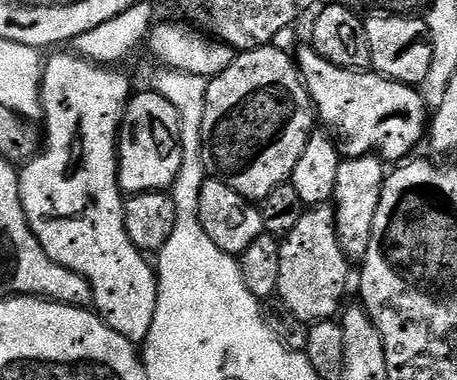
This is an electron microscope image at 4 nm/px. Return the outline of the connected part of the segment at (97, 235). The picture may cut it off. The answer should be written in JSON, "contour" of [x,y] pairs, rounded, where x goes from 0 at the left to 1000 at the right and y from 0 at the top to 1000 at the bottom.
{"contour":[[[125,134],[116,153],[101,158],[94,171],[94,189],[90,195],[90,292],[94,300],[94,321],[98,318],[98,329],[94,326],[94,389],[88,400],[81,403],[79,411],[63,416],[61,424],[53,426],[44,437],[42,463],[37,479],[42,482],[42,513],[46,516],[46,532],[50,534],[50,555],[55,558],[55,574],[59,576],[59,587],[68,597],[68,608],[77,618],[77,629],[85,629],[85,639],[94,650],[94,661],[103,661],[103,671],[112,682],[120,682],[120,692],[129,692],[138,703],[147,703],[155,713],[164,713],[173,724],[182,724],[182,734],[190,734],[190,745],[199,745],[199,766],[204,768],[204,813],[208,816],[214,834],[221,842],[230,845],[241,855],[260,882],[269,882],[278,889],[280,897],[293,903],[315,903],[322,892],[322,882],[330,871],[330,850],[339,839],[339,808],[344,805],[344,721],[339,716],[337,700],[333,695],[326,697],[322,689],[319,668],[306,666],[304,658],[295,650],[295,639],[287,639],[287,629],[278,618],[278,597],[269,587],[269,555],[274,553],[274,529],[269,526],[269,511],[265,503],[265,476],[256,468],[256,395],[260,389],[260,342],[265,334],[265,308],[274,300],[274,282],[282,271],[282,258],[287,253],[287,237],[282,237],[282,203],[274,192],[263,192],[263,179],[256,176],[232,176],[210,161],[197,161],[175,145],[162,145],[158,137],[151,139],[133,139],[142,134]]]}

